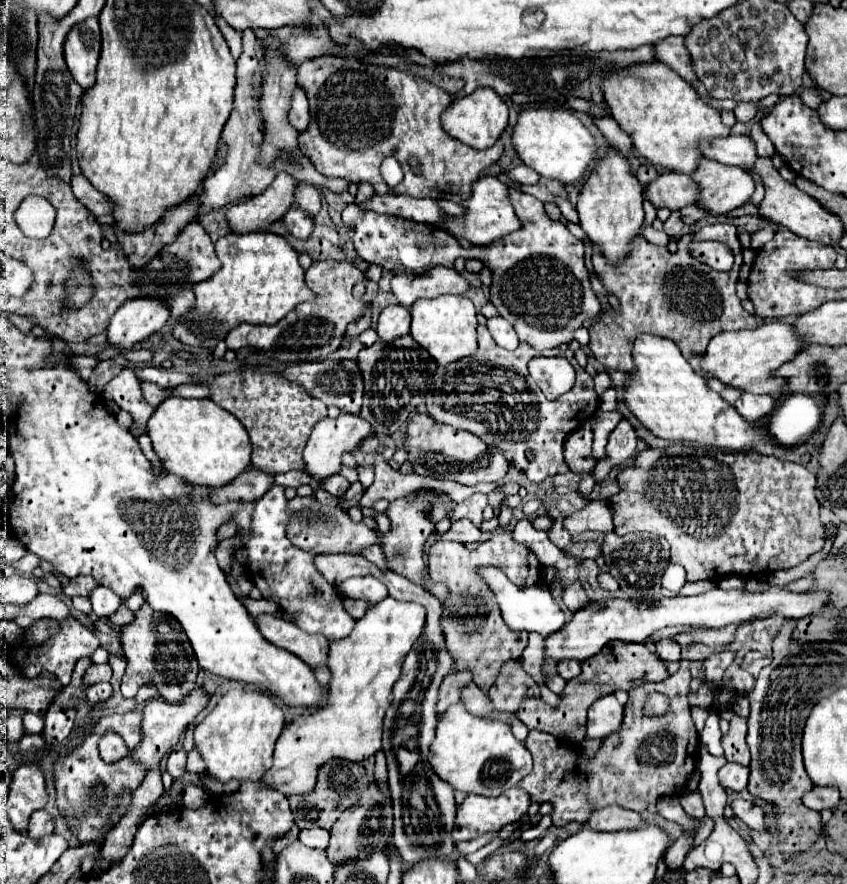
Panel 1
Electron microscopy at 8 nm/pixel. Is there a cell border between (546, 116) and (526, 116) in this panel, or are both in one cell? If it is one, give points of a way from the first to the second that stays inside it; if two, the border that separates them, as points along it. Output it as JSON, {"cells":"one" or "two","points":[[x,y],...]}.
{"cells":"one","points":[[536,117]]}

